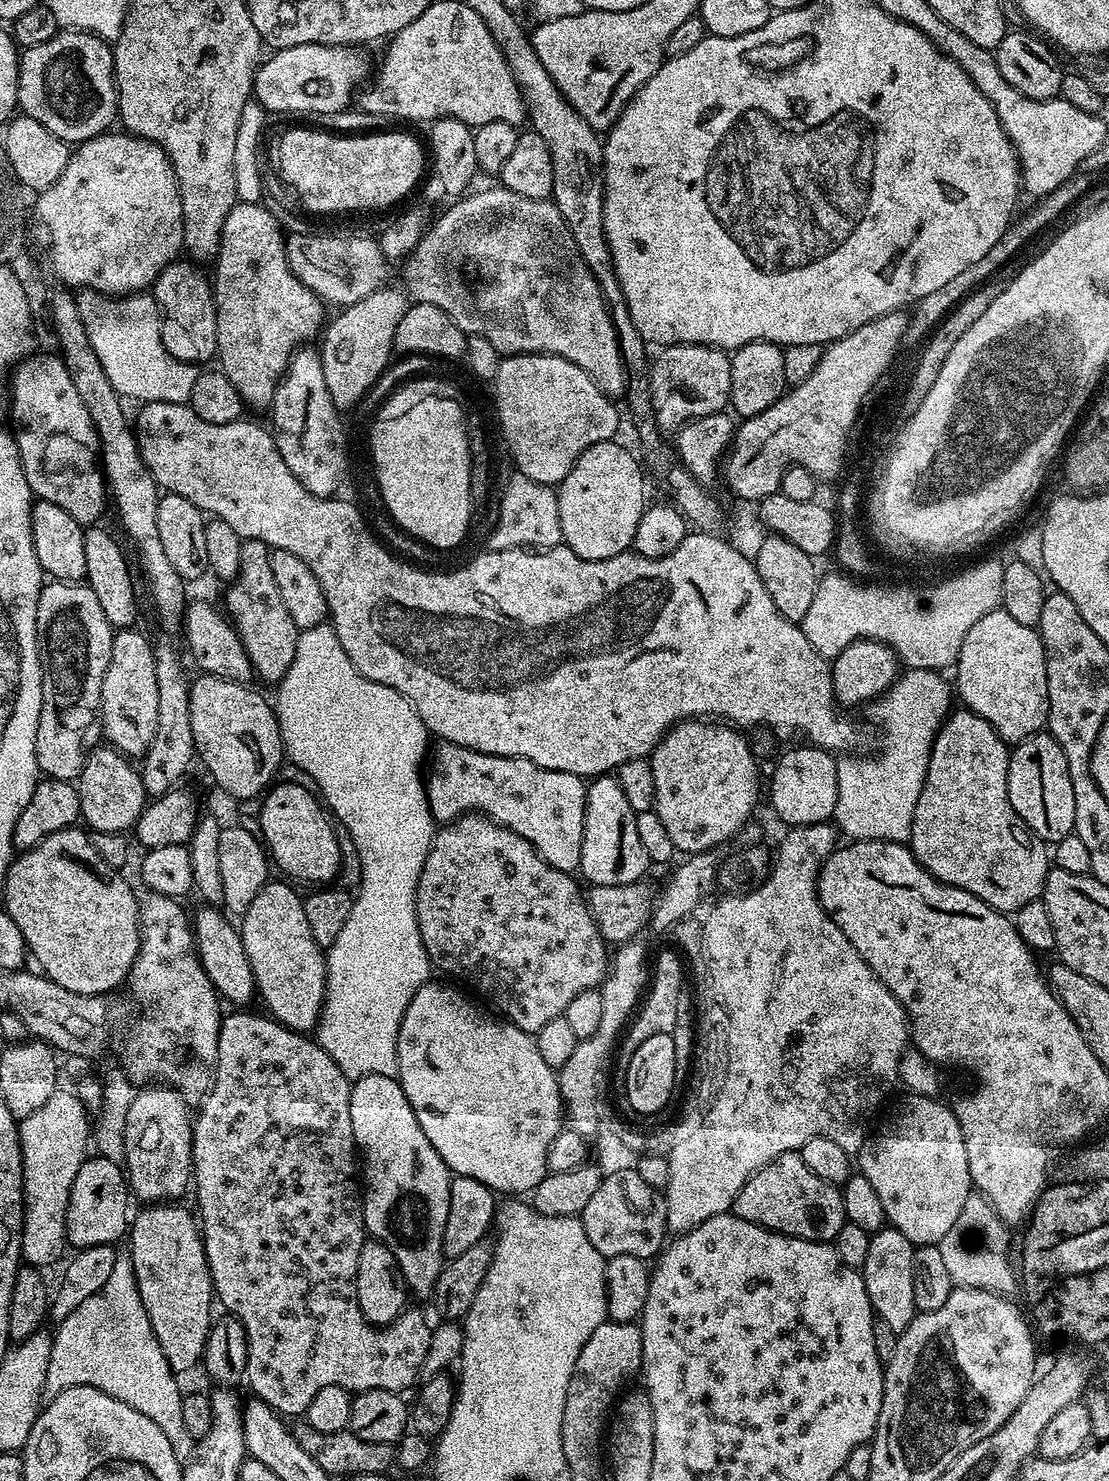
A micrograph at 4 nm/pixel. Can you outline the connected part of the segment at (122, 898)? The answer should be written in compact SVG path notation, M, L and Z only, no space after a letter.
M71 826L23 849L2 878L3 911L18 926L31 959L33 956L40 963L39 971L49 980L74 994L103 997L111 988L121 985L140 949L138 896L132 893L131 886L120 875L117 869L102 862L95 839L83 827Z

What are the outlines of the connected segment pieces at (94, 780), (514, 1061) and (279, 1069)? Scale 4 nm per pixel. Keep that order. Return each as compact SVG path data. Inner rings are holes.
M103 747L96 748L93 752L91 749L87 753L84 768L80 771L78 777L80 814L83 823L93 833L119 832L124 834L135 825L146 805L144 778L137 769L135 772L128 765L131 763L115 748Z
M429 982L422 985L418 994L414 994L414 998L402 1018L398 1040L398 1079L418 1122L422 1126L422 1134L426 1134L426 1138L430 1138L430 1146L434 1146L434 1150L438 1150L438 1154L446 1162L449 1172L456 1176L477 1179L478 1182L484 1183L496 1194L501 1194L501 1192L528 1194L541 1184L545 1176L549 1175L548 1151L555 1142L556 1136L565 1127L566 1101L560 1095L560 1077L557 1069L546 1066L542 1054L538 1054L538 1046L533 1033L523 1032L521 1028L514 1026L509 1021L497 1018L495 1015L492 1016L487 1016L478 1005L471 1004L458 989L451 988L448 984Z
M232 1010L220 1022L218 1038L218 1058L212 1087L203 1097L204 1105L200 1108L200 1117L194 1120L194 1192L200 1203L204 1251L208 1254L208 1268L212 1272L215 1295L232 1311L231 1315L244 1323L248 1331L248 1366L246 1377L252 1387L251 1395L257 1400L264 1400L277 1413L290 1416L307 1413L310 1402L318 1390L326 1386L342 1386L350 1393L386 1390L403 1393L412 1383L421 1379L420 1371L426 1362L426 1352L430 1350L432 1328L424 1321L420 1312L405 1310L397 1320L377 1326L370 1324L360 1309L356 1293L356 1271L358 1254L366 1239L364 1226L364 1209L362 1207L362 1188L358 1183L358 1149L352 1138L350 1122L350 1094L352 1084L342 1070L322 1050L315 1039L293 1029L281 1026L275 1019L262 1016L247 1016L247 1011Z

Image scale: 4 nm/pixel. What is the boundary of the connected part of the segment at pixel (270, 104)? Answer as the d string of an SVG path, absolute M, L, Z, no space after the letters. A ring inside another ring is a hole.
M303 44L277 48L272 57L261 63L254 85L255 99L269 113L321 112L332 116L351 102L352 90L366 72L364 56L359 47L343 44Z

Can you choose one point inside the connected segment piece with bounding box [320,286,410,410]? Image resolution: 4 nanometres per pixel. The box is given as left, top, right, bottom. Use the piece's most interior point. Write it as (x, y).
(358, 344)

